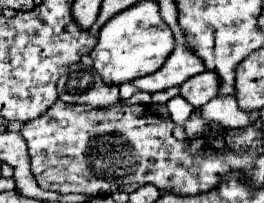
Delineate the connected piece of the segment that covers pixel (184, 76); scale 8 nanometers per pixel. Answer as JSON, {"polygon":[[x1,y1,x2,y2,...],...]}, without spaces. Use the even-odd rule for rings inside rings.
{"polygon":[[176,45,174,53,168,57,164,67,156,71,156,75,148,75,148,79,136,79,136,87,146,93,164,91,170,87,180,87,190,77,206,71,202,59,194,55,186,45]]}

